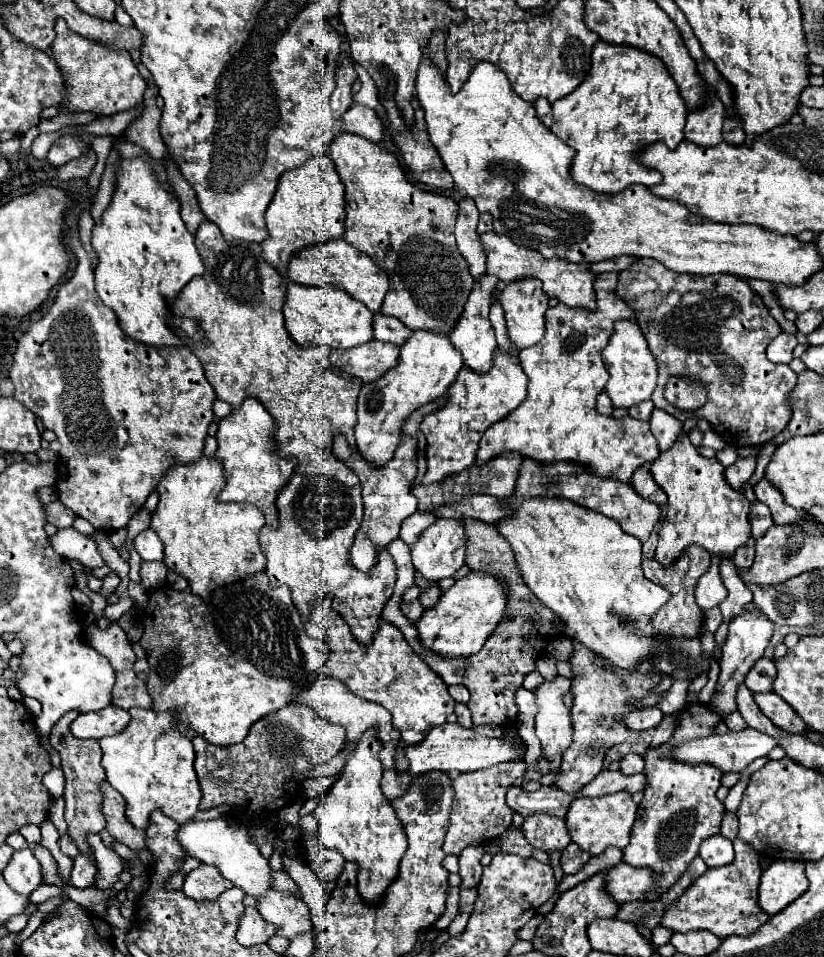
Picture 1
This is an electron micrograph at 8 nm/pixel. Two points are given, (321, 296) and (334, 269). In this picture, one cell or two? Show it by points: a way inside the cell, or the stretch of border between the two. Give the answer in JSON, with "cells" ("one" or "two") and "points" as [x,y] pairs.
{"cells":"two","points":[[288,281],[304,286],[331,286],[342,289],[344,292],[349,293],[353,299],[363,303],[374,314]]}

